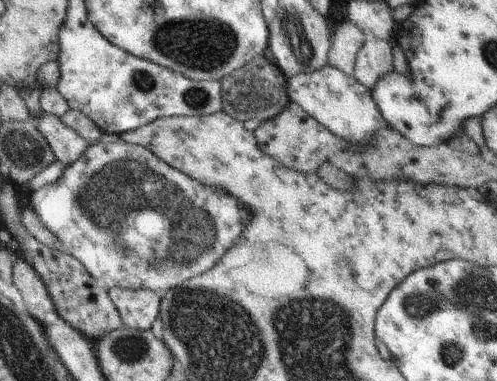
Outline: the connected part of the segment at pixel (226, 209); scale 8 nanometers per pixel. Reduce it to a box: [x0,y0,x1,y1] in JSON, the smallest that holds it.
[30,138,253,295]

